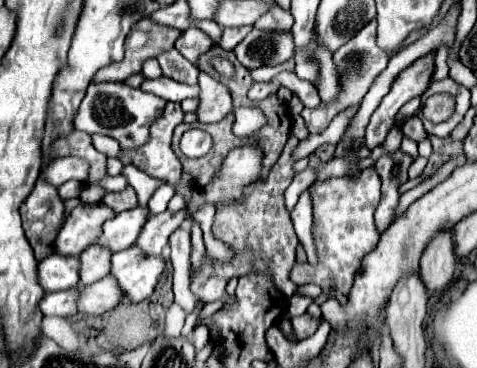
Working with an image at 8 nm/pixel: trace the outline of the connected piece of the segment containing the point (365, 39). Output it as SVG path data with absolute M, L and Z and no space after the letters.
M371 20L371 22L365 24L347 44L343 44L343 46L335 52L337 72L341 72L341 78L343 78L341 88L345 88L345 92L341 92L341 100L337 100L337 104L321 104L321 120L305 120L311 134L323 132L323 130L329 126L329 122L333 120L335 114L339 114L339 112L345 110L347 106L359 104L359 102L363 100L363 96L367 94L367 90L371 88L373 80L387 68L389 56L375 44L375 36L377 36L377 22Z

